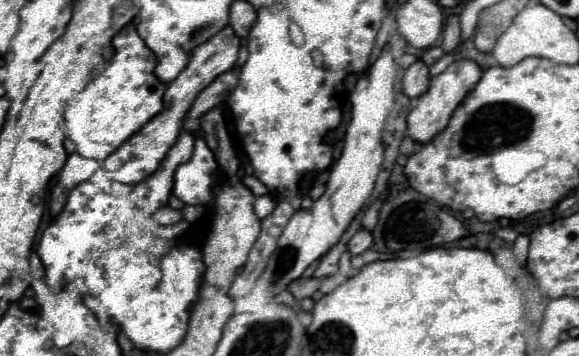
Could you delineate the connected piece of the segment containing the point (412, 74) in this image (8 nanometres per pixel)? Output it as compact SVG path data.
M416 61L414 65L410 65L404 73L404 79L402 79L402 89L408 97L420 97L428 91L428 85L430 85L430 71L426 67L424 61Z

